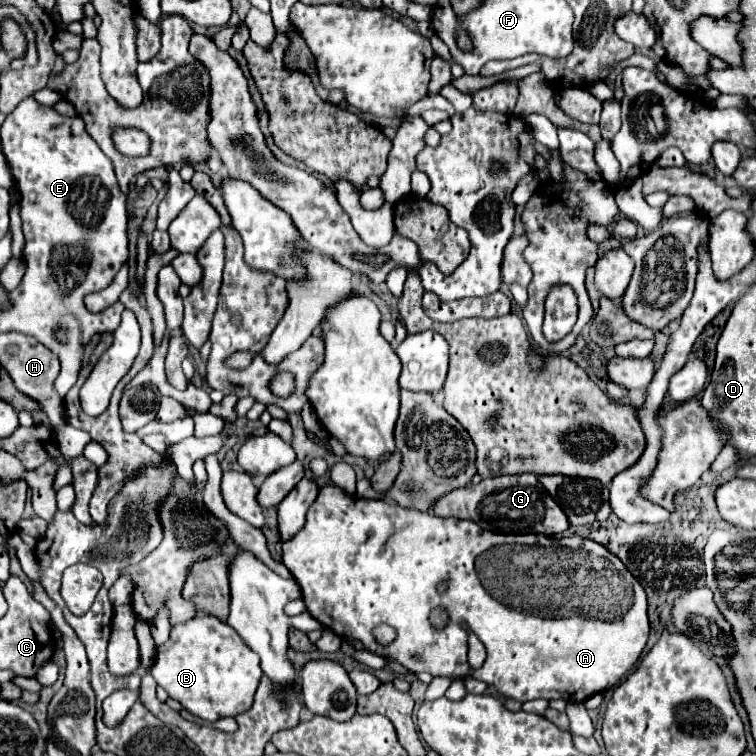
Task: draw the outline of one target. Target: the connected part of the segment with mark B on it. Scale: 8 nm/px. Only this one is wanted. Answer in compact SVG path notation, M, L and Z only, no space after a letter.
M210 614L172 626L168 642L156 648L156 660L148 672L170 698L206 722L246 712L254 704L254 694L262 678L258 654L226 622Z

